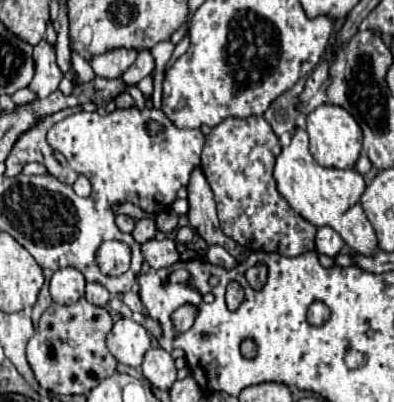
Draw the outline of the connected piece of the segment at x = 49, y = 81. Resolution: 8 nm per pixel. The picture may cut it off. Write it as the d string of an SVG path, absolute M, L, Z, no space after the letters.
M42 39L34 47L34 79L30 81L28 89L34 91L40 99L48 97L52 91L58 89L58 83L62 81L64 73L56 65L56 45Z

